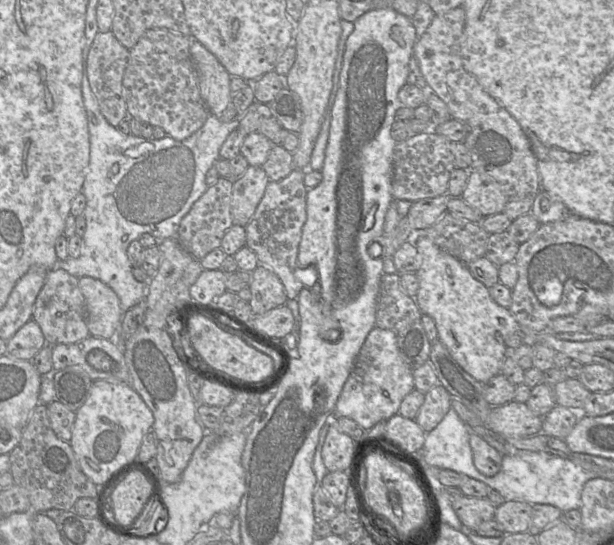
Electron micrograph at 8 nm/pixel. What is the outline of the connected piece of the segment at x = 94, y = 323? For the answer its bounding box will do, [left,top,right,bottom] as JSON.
[79,277,123,339]

